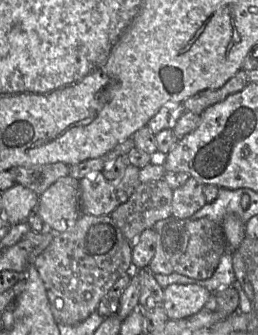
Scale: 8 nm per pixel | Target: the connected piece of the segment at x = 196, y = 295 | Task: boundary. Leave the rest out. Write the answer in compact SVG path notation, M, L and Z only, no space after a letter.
M197 284L168 285L164 289L163 306L168 319L183 319L201 311L212 292Z

